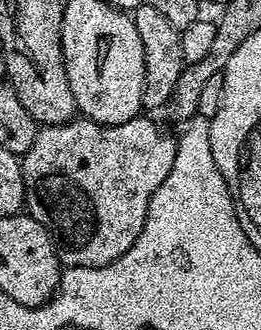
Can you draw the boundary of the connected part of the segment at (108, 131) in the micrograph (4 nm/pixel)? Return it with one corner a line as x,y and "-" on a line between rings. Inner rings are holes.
77,116
61,126
41,126
35,144
21,158
24,209
47,228
62,267
109,266
122,258
143,232
151,196
167,180
177,151
177,138
161,134
160,128
145,117
149,116
138,116
118,126
98,126
84,116

